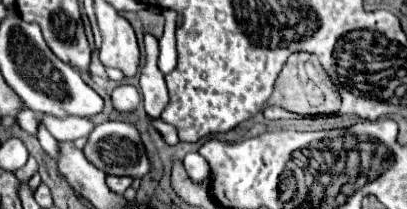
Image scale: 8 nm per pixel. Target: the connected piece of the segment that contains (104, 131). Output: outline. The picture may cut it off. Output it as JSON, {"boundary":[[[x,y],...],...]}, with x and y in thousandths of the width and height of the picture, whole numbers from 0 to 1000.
{"boundary":[[[270,574],[270,584],[251,584],[251,593],[231,603],[231,622],[221,632],[201,727],[206,727],[211,766],[221,766],[256,833],[344,852],[344,842],[354,842],[369,813],[364,746],[359,746],[359,718],[354,718],[354,689],[344,670],[339,622],[324,593],[310,593],[310,584]]]}

